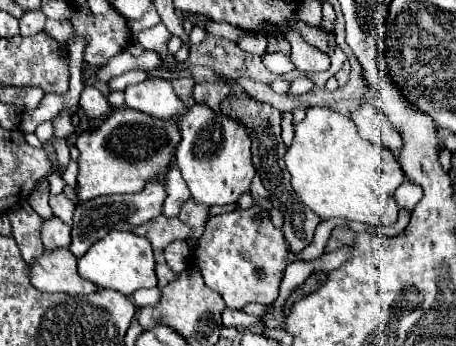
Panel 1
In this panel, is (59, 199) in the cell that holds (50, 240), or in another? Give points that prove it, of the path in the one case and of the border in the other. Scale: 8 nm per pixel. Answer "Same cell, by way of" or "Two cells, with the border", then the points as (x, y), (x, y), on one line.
Two cells, with the border (53, 215), (56, 215), (58, 218), (60, 218), (60, 220), (63, 220), (68, 226), (71, 226)

